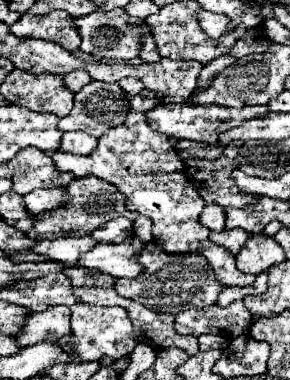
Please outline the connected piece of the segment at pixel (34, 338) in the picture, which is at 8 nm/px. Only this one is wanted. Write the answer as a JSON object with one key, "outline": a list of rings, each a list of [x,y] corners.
{"outline":[[[56,305],[44,313],[28,315],[24,331],[20,331],[16,339],[20,339],[20,347],[26,347],[42,341],[58,341],[68,333],[70,333],[70,307]]]}

